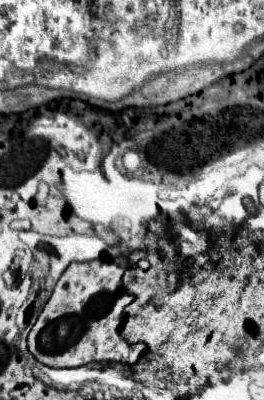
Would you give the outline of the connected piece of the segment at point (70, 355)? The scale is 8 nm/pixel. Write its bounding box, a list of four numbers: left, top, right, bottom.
[28,261,146,367]

